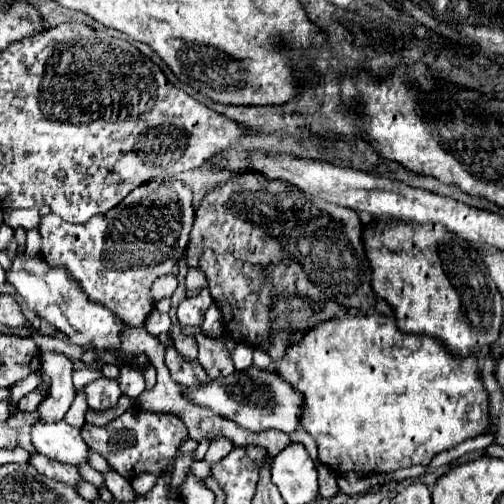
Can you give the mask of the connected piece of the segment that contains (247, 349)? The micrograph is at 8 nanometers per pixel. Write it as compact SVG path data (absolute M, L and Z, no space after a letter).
M238 343L231 355L236 371L244 371L253 364L254 347Z

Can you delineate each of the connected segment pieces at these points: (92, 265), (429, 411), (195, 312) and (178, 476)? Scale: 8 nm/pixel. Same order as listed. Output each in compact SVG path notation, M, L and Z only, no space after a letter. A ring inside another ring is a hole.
M164 185L152 193L136 189L112 211L96 215L82 225L72 225L52 212L42 216L40 233L44 245L40 253L48 263L68 267L70 275L84 287L90 299L104 303L104 307L120 315L126 325L142 327L154 309L150 287L158 277L168 275L184 255L192 221L194 207L190 187Z
M350 315L344 319L332 319L332 321L324 321L320 323L316 329L308 331L298 343L294 343L284 359L280 361L280 369L278 373L292 383L292 387L296 391L300 391L304 395L304 419L300 419L302 427L314 437L316 445L318 445L318 459L328 465L332 471L338 473L348 473L348 471L356 471L356 473L382 473L382 471L394 471L394 469L404 469L404 467L412 467L412 465L428 465L438 453L448 451L452 447L456 447L458 443L472 439L476 435L482 435L490 429L490 401L488 401L488 393L482 385L482 379L478 375L478 361L474 357L466 357L466 359L458 359L452 353L448 353L448 349L444 347L444 343L432 335L414 335L414 333L402 333L396 327L394 317L388 315ZM470 405L480 405L482 419L478 423L468 421L468 407Z
M202 289L196 297L184 299L178 305L180 327L200 327L208 309L208 289Z
M184 453L182 459L176 459L176 465L174 465L174 477L172 477L172 493L174 495L180 495L180 483L186 479L188 471L192 469L192 463L196 461L194 453Z

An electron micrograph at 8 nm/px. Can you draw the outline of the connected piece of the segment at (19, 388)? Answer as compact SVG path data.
M39 371L33 372L27 378L17 382L10 388L11 401L17 405L18 401L32 390L36 389L42 381L42 375Z

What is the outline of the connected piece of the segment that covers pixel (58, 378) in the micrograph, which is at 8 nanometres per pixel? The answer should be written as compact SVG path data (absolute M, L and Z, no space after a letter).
M42 351L40 371L50 379L50 395L38 407L38 413L46 423L54 423L64 419L76 397L72 385L72 361L60 351Z

